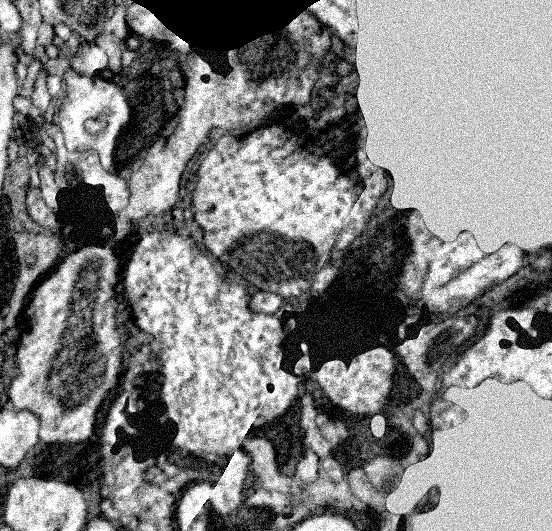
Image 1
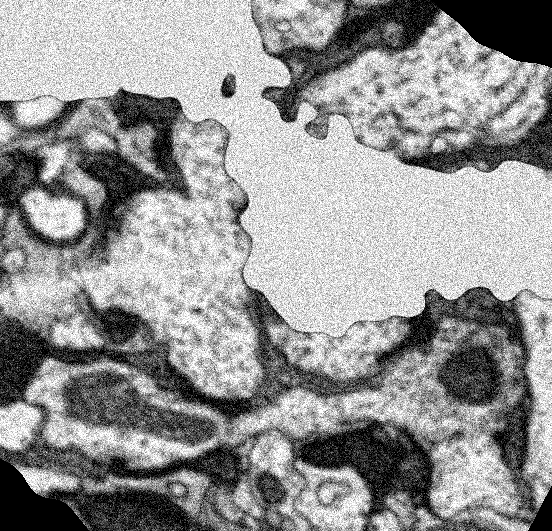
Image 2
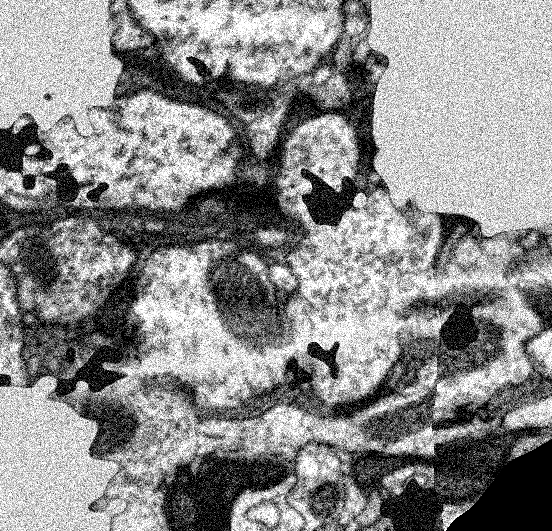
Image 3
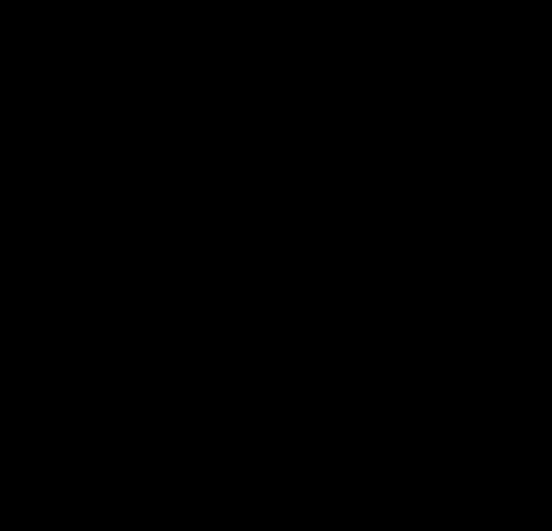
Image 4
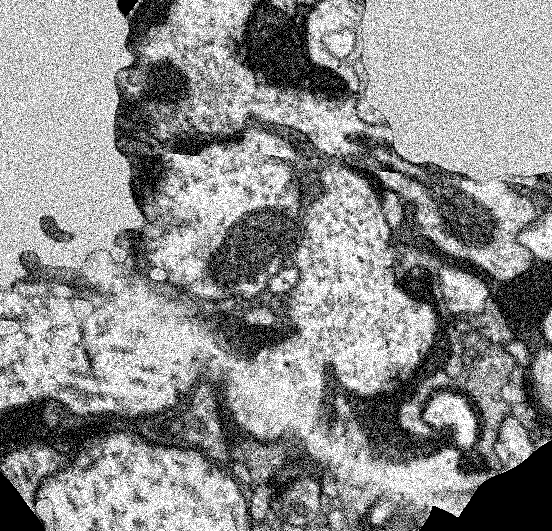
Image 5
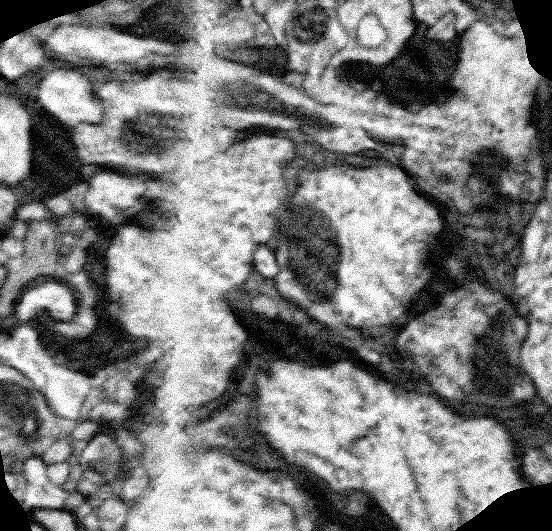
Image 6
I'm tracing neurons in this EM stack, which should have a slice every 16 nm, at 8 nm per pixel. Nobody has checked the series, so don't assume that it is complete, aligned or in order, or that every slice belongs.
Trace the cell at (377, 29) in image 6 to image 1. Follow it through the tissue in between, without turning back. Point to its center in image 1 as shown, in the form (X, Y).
(94, 126)

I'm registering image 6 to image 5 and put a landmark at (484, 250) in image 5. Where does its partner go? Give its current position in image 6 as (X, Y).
(118, 148)

